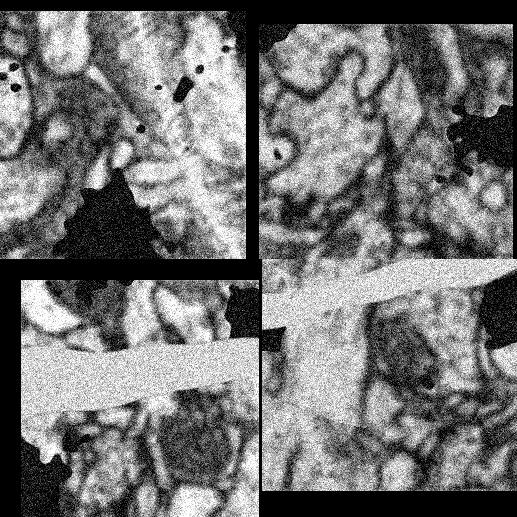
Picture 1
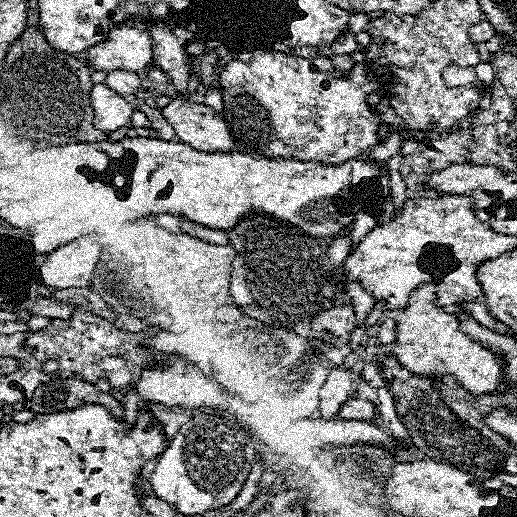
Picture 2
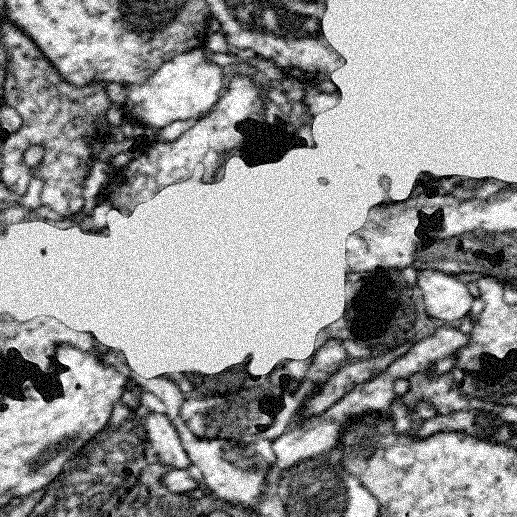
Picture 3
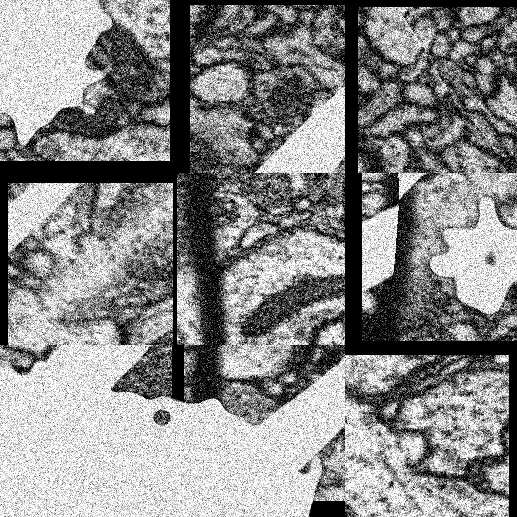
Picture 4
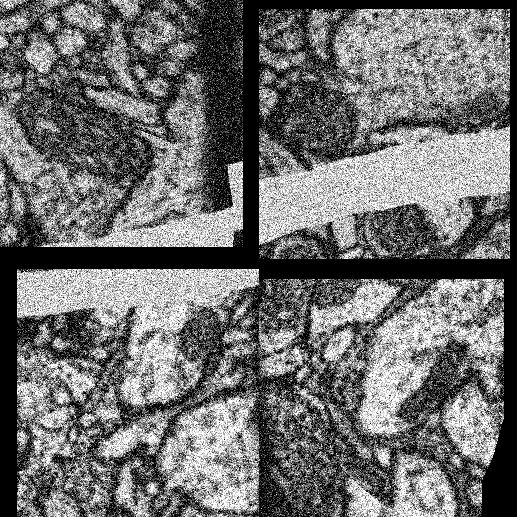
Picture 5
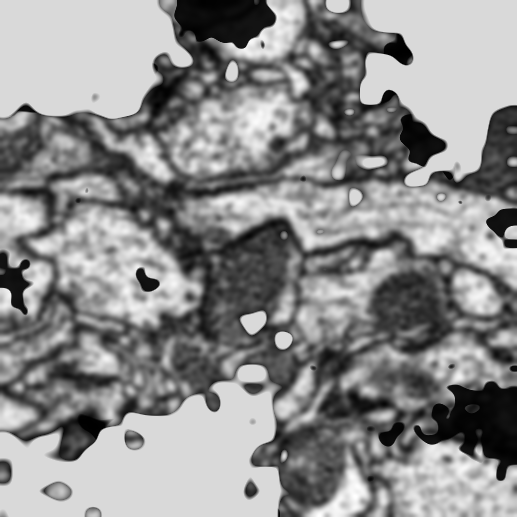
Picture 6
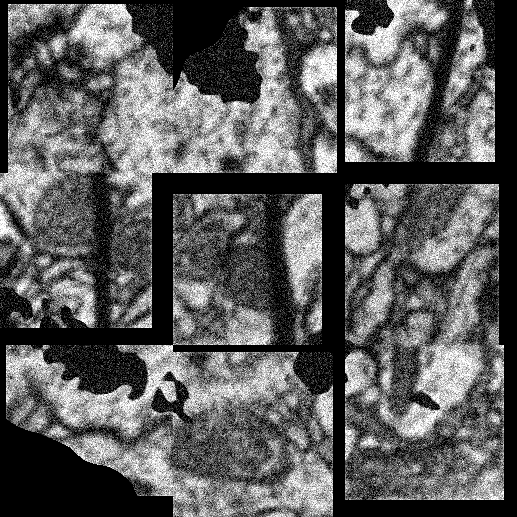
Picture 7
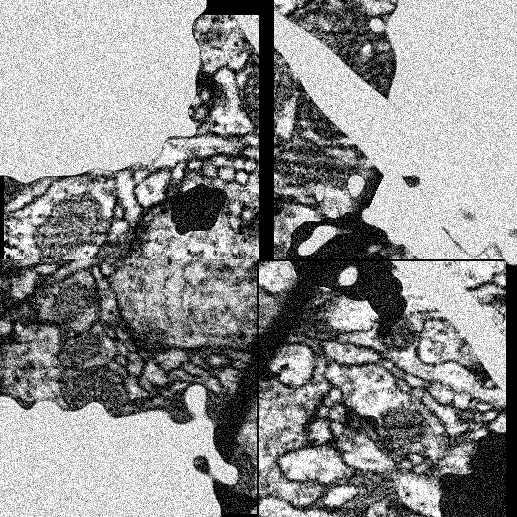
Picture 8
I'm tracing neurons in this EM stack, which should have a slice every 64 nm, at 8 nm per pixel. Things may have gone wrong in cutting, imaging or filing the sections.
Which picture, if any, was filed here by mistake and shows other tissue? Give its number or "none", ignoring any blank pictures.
8

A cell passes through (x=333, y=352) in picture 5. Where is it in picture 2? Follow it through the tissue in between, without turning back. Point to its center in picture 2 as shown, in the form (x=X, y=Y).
(x=361, y=410)

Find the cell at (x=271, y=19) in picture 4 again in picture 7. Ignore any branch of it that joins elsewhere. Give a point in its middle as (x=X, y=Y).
(x=398, y=314)

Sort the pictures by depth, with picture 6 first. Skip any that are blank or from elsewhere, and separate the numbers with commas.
6, 2, 1, 3, 5, 7, 4

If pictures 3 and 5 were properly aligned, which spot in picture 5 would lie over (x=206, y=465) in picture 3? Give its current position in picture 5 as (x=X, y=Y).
(x=326, y=327)

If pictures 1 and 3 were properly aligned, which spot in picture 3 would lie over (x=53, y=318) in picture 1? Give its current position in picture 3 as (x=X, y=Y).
(x=364, y=511)

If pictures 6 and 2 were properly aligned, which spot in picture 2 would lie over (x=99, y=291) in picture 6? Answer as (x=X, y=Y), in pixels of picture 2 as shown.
(x=424, y=283)

